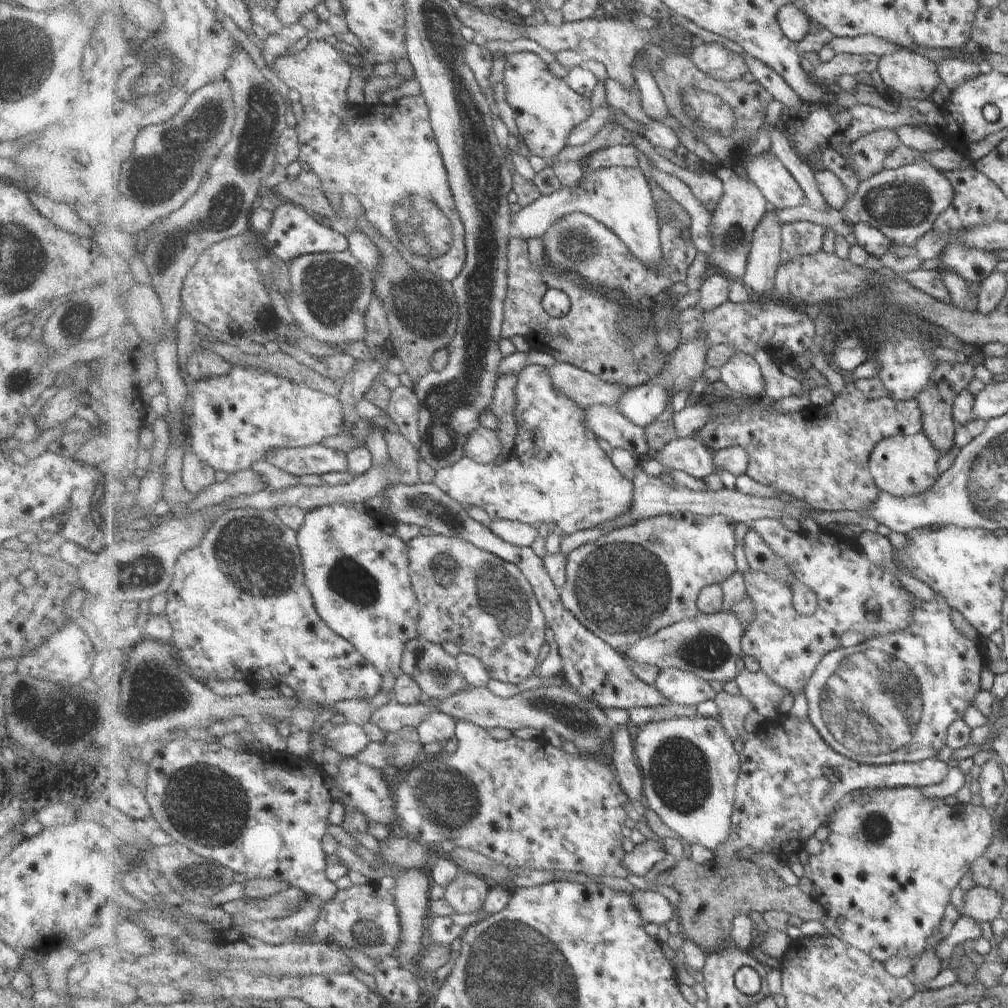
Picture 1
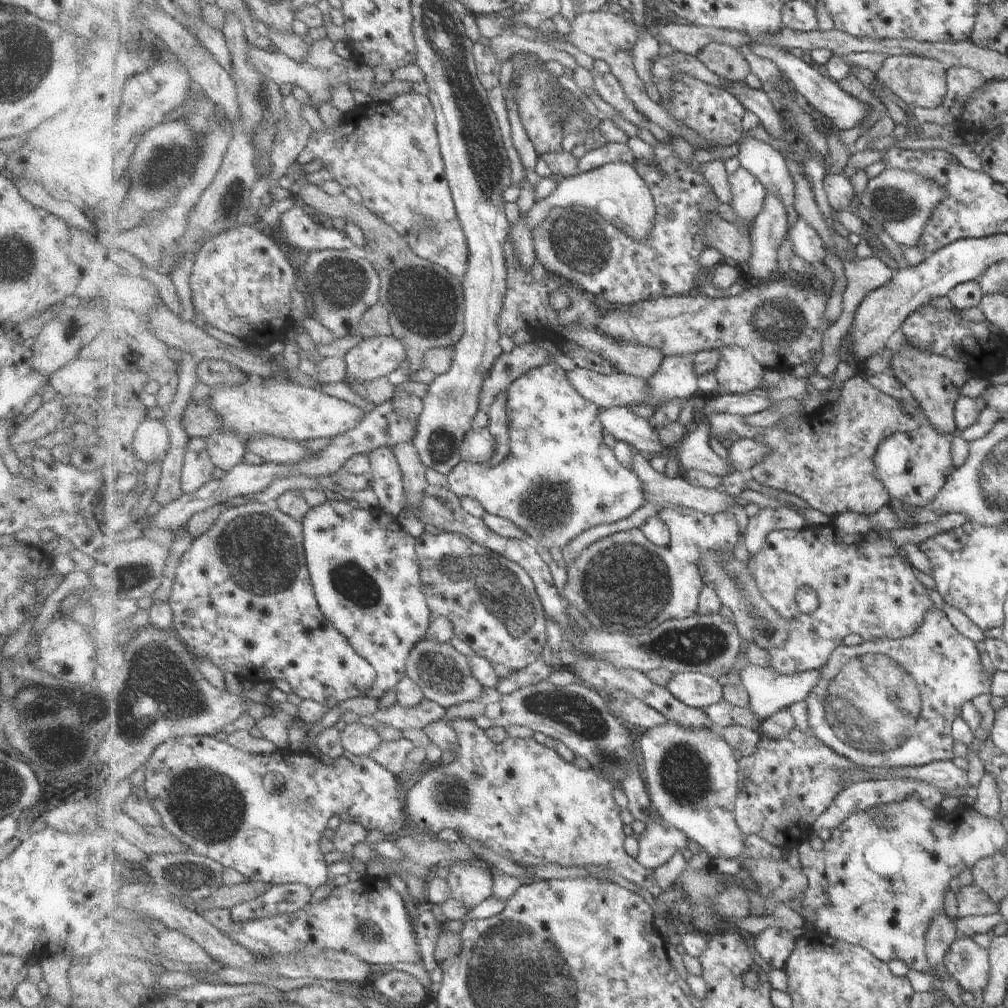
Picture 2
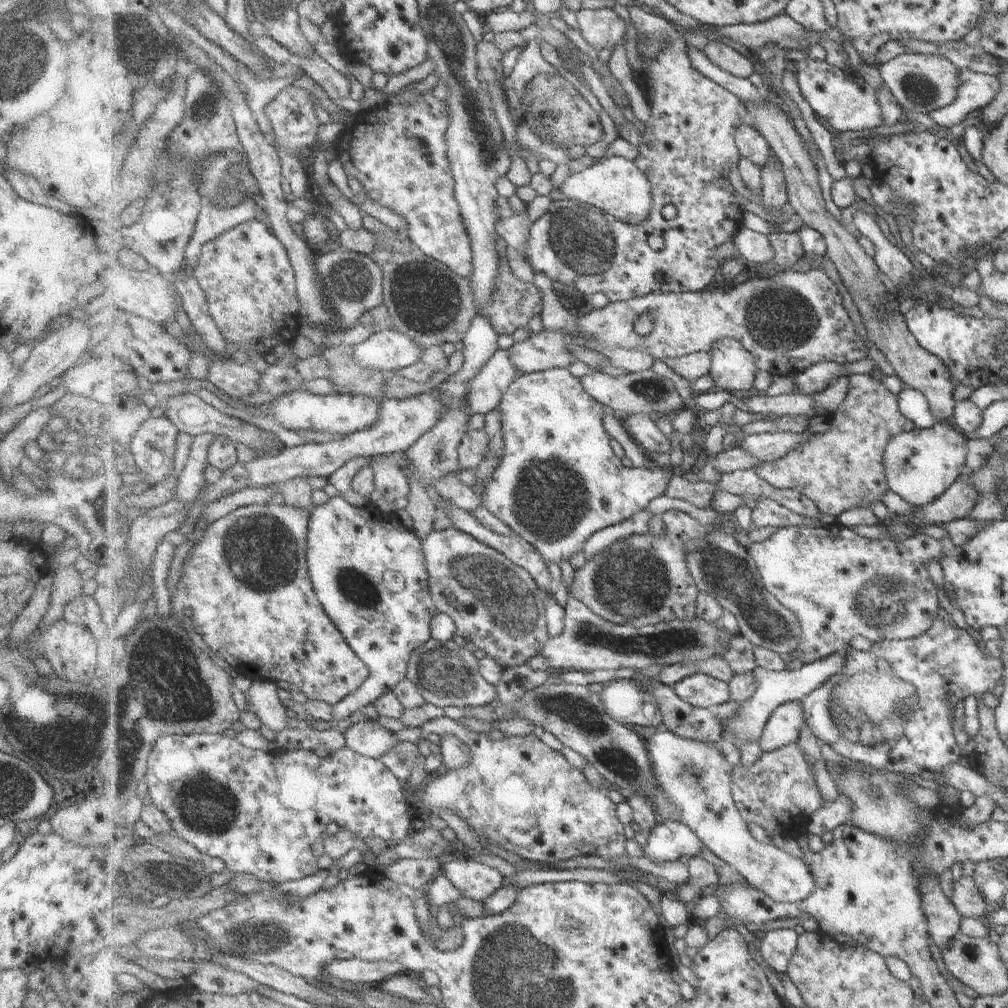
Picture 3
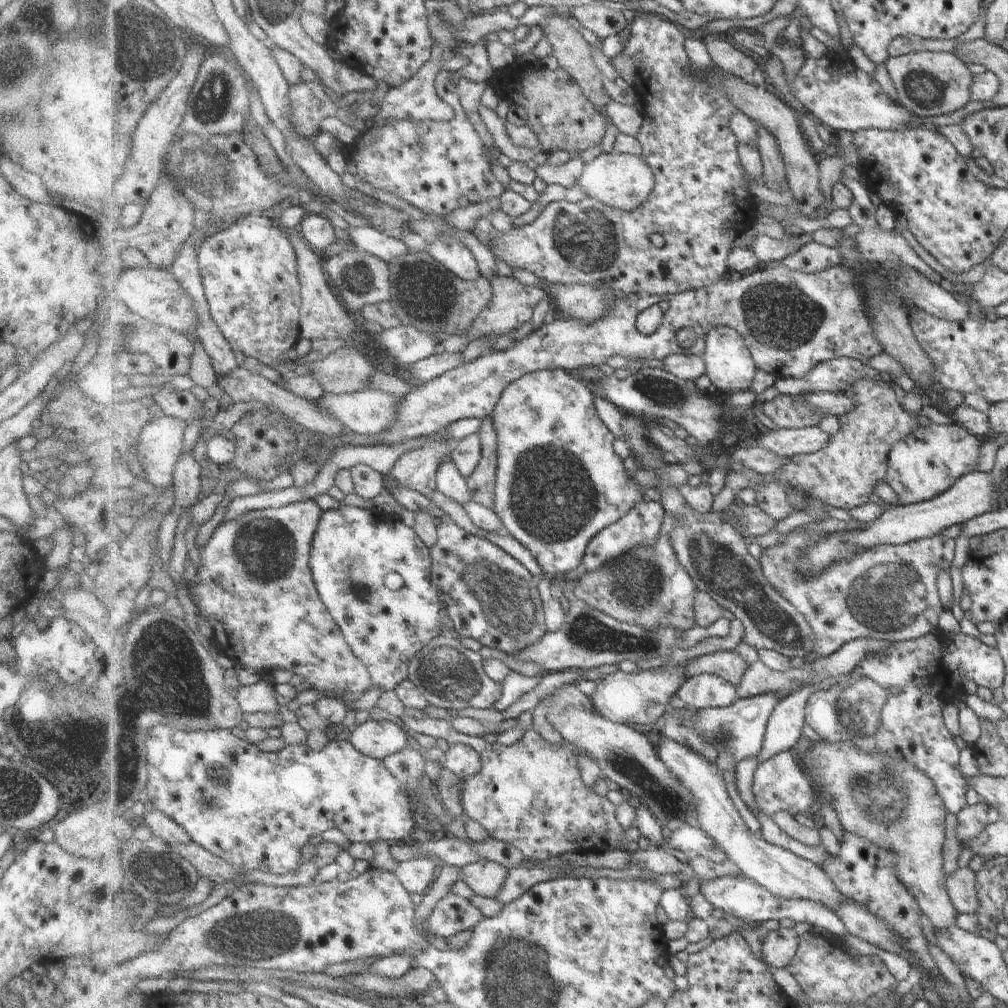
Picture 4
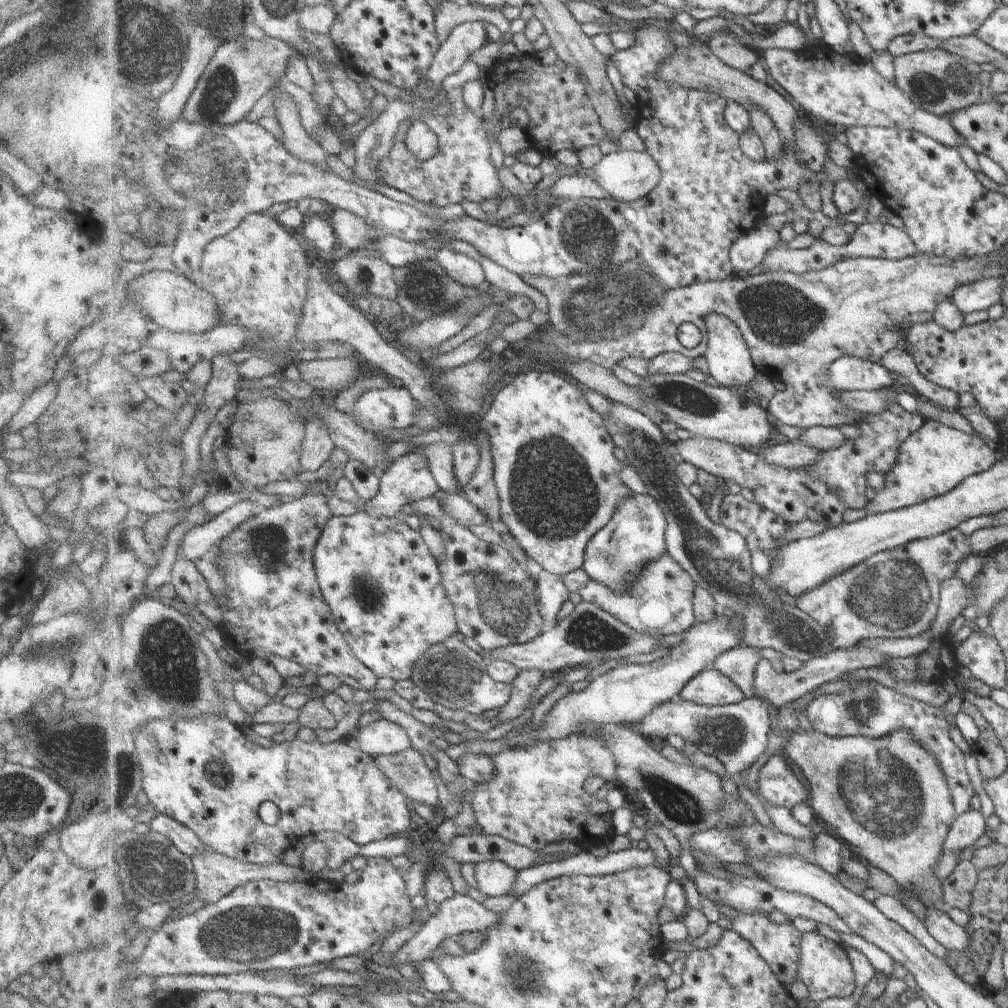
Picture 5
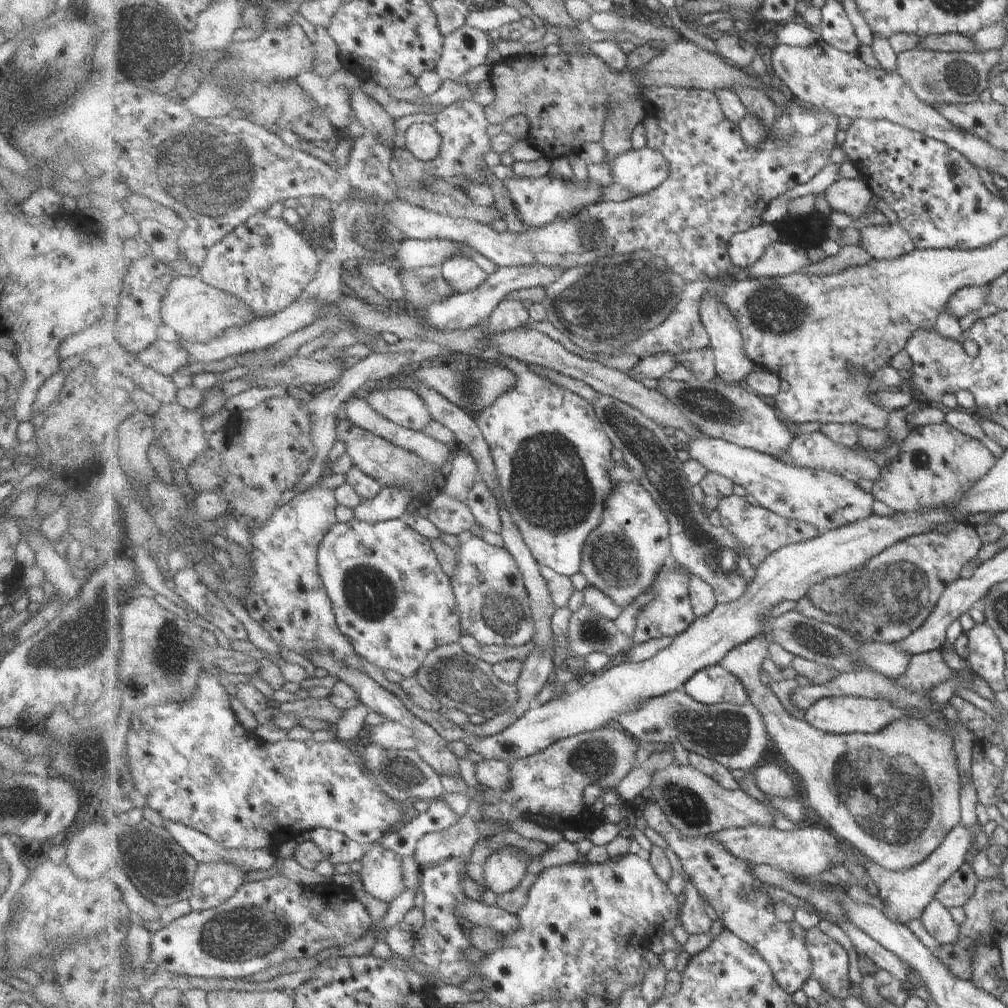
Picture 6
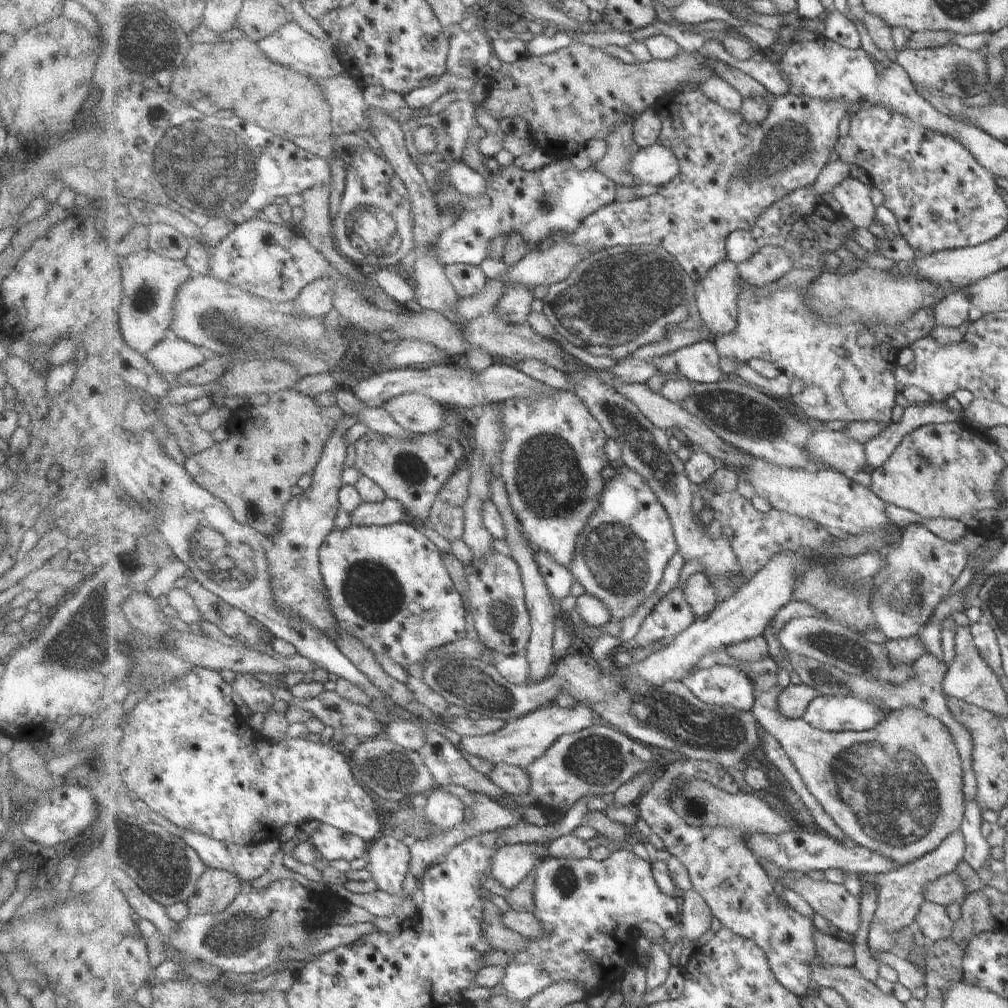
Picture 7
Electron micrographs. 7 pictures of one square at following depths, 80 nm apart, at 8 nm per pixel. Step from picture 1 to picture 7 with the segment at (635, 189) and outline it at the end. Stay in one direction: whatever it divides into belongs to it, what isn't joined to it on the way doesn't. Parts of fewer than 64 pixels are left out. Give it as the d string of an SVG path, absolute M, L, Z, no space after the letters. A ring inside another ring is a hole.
M657 142L637 153L629 168L639 185L663 187L680 173L680 162L668 146Z

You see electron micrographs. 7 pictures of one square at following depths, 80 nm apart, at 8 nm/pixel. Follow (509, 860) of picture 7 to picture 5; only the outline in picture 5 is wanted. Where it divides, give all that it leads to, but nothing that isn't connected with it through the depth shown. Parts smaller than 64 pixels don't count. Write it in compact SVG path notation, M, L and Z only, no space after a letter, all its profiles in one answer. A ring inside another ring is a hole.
M486 860L476 864L475 879L480 892L487 897L500 897L512 892L519 871L502 860Z

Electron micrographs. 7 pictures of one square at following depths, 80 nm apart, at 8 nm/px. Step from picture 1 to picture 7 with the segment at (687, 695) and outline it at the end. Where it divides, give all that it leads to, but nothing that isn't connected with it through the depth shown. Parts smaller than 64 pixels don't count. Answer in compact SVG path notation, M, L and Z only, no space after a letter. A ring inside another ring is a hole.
M711 663L693 670L682 681L707 704L735 707L746 713L754 710L754 682L738 667Z

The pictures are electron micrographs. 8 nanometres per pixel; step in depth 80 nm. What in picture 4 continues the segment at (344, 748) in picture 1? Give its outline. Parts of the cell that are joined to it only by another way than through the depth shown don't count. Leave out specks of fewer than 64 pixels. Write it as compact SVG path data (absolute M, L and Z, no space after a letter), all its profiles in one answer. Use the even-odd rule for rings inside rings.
M393 720L367 721L350 729L349 742L368 757L383 760L401 752L408 745L409 733Z

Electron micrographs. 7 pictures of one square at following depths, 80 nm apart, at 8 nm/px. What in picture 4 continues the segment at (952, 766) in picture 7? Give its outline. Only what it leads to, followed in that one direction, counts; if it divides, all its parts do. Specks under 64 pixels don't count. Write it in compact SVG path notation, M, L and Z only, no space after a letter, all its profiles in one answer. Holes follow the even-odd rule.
M735 650L702 654L701 658L689 662L688 678L703 673L716 674L725 677L725 680L737 687L750 669L750 664ZM823 740L823 741L817 741L817 742L816 742L816 741L812 741L812 742L813 742L813 744L812 744L812 747L809 747L809 748L808 748L808 749L807 749L807 750L806 750L806 753L805 753L805 754L804 754L804 761L802 761L802 762L803 762L803 763L804 763L804 766L805 766L805 767L806 767L806 768L807 768L807 772L809 772L809 776L811 776L811 777L812 777L812 778L813 778L813 780L814 780L814 784L815 784L815 788L816 788L816 792L817 792L817 794L825 794L825 796L828 796L828 798L829 798L829 799L831 799L831 804L832 804L832 808L834 808L834 810L835 810L835 811L836 811L836 814L837 814L837 817L838 817L838 818L839 818L839 821L840 821L840 822L841 822L841 825L842 825L842 828L843 828L843 830L845 830L845 831L846 831L846 832L847 832L847 833L850 833L850 834L851 834L851 835L855 835L855 836L858 836L858 837L863 837L863 838L864 838L864 839L867 839L867 840L870 840L870 841L873 841L873 842L874 842L874 843L875 843L875 844L877 844L877 846L880 846L880 847L881 847L881 848L882 848L882 849L885 849L885 850L886 850L886 851L887 851L887 852L888 852L888 853L892 853L892 859L893 859L893 860L894 860L894 861L895 861L895 862L894 862L894 864L895 864L895 868L896 868L896 875L897 875L897 880L900 880L900 882L901 882L901 883L902 883L902 884L903 884L903 885L904 885L904 887L905 887L905 888L906 888L906 889L908 889L908 891L909 891L909 892L910 892L910 893L911 893L911 894L912 894L912 896L913 896L913 898L914 898L914 899L915 899L915 900L916 900L916 903L917 903L917 904L918 904L918 907L919 907L919 908L920 908L920 909L921 909L921 912L922 912L922 914L925 914L925 916L927 916L927 918L929 918L929 922L931 922L931 924L932 924L932 927L933 927L933 930L935 930L935 929L939 929L939 930L945 930L945 929L946 929L946 928L949 928L949 927L952 927L952 926L953 926L953 925L954 925L954 924L955 924L955 916L956 916L956 914L957 914L957 912L956 912L956 909L954 909L954 908L953 908L953 907L952 907L952 903L951 903L951 901L950 901L950 900L949 900L949 899L948 899L948 895L947 895L947 892L946 892L946 890L945 890L945 887L944 887L944 872L943 872L943 870L942 870L942 868L943 868L943 866L942 866L942 857L941 857L941 844L943 844L943 834L944 834L944 833L943 833L943 822L945 822L945 814L947 814L947 813L948 813L948 810L947 810L947 809L946 809L946 806L945 806L945 804L944 804L944 802L943 802L943 801L942 801L942 800L941 800L941 799L940 799L940 796L939 796L939 795L938 795L938 794L937 794L937 788L936 788L936 786L935 786L935 785L934 785L934 782L933 782L933 780L931 780L931 779L930 779L930 778L929 778L929 777L928 777L928 776L927 776L927 775L926 775L926 774L925 774L925 773L922 773L922 772L921 772L921 771L920 771L920 770L919 770L919 769L918 769L918 768L917 768L917 767L916 767L916 766L915 766L915 765L914 765L914 764L913 764L913 763L912 763L912 762L911 762L911 761L908 761L908 760L907 760L907 759L906 759L906 758L905 758L905 757L899 757L899 756L897 756L897 757L892 757L892 756L891 756L891 755L890 755L890 754L889 754L889 753L884 753L884 752L883 752L883 751L881 751L881 750L880 750L880 746L878 746L878 748L879 748L879 752L878 752L878 753L873 753L873 754L871 754L871 753L870 753L870 752L869 752L869 751L866 751L866 750L865 750L865 749L862 749L862 748L861 748L861 747L860 747L860 746L859 746L859 745L856 745L856 744L855 744L855 743L854 743L854 742L853 742L853 741L843 741L843 742L842 742L842 743L832 743L832 742L829 742L829 741L825 741L825 740Z

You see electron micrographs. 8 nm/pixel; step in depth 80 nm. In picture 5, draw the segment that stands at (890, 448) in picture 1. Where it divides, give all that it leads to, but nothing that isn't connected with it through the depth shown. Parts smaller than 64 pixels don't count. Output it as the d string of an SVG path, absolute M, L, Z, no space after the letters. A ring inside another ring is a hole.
M925 420L923 426L900 444L897 462L892 466L892 471L885 474L885 486L880 491L876 491L873 500L879 504L881 513L913 506L951 491L964 478L987 470L997 457L996 450L978 435L969 435L937 421Z

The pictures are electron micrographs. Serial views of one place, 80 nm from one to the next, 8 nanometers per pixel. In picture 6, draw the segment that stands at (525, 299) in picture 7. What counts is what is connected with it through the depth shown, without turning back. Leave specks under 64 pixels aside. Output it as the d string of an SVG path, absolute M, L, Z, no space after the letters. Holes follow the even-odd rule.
M514 299L501 301L487 322L490 330L490 344L493 333L502 333L524 327L529 320L531 320L531 316L529 316L529 310L524 307L523 301Z

